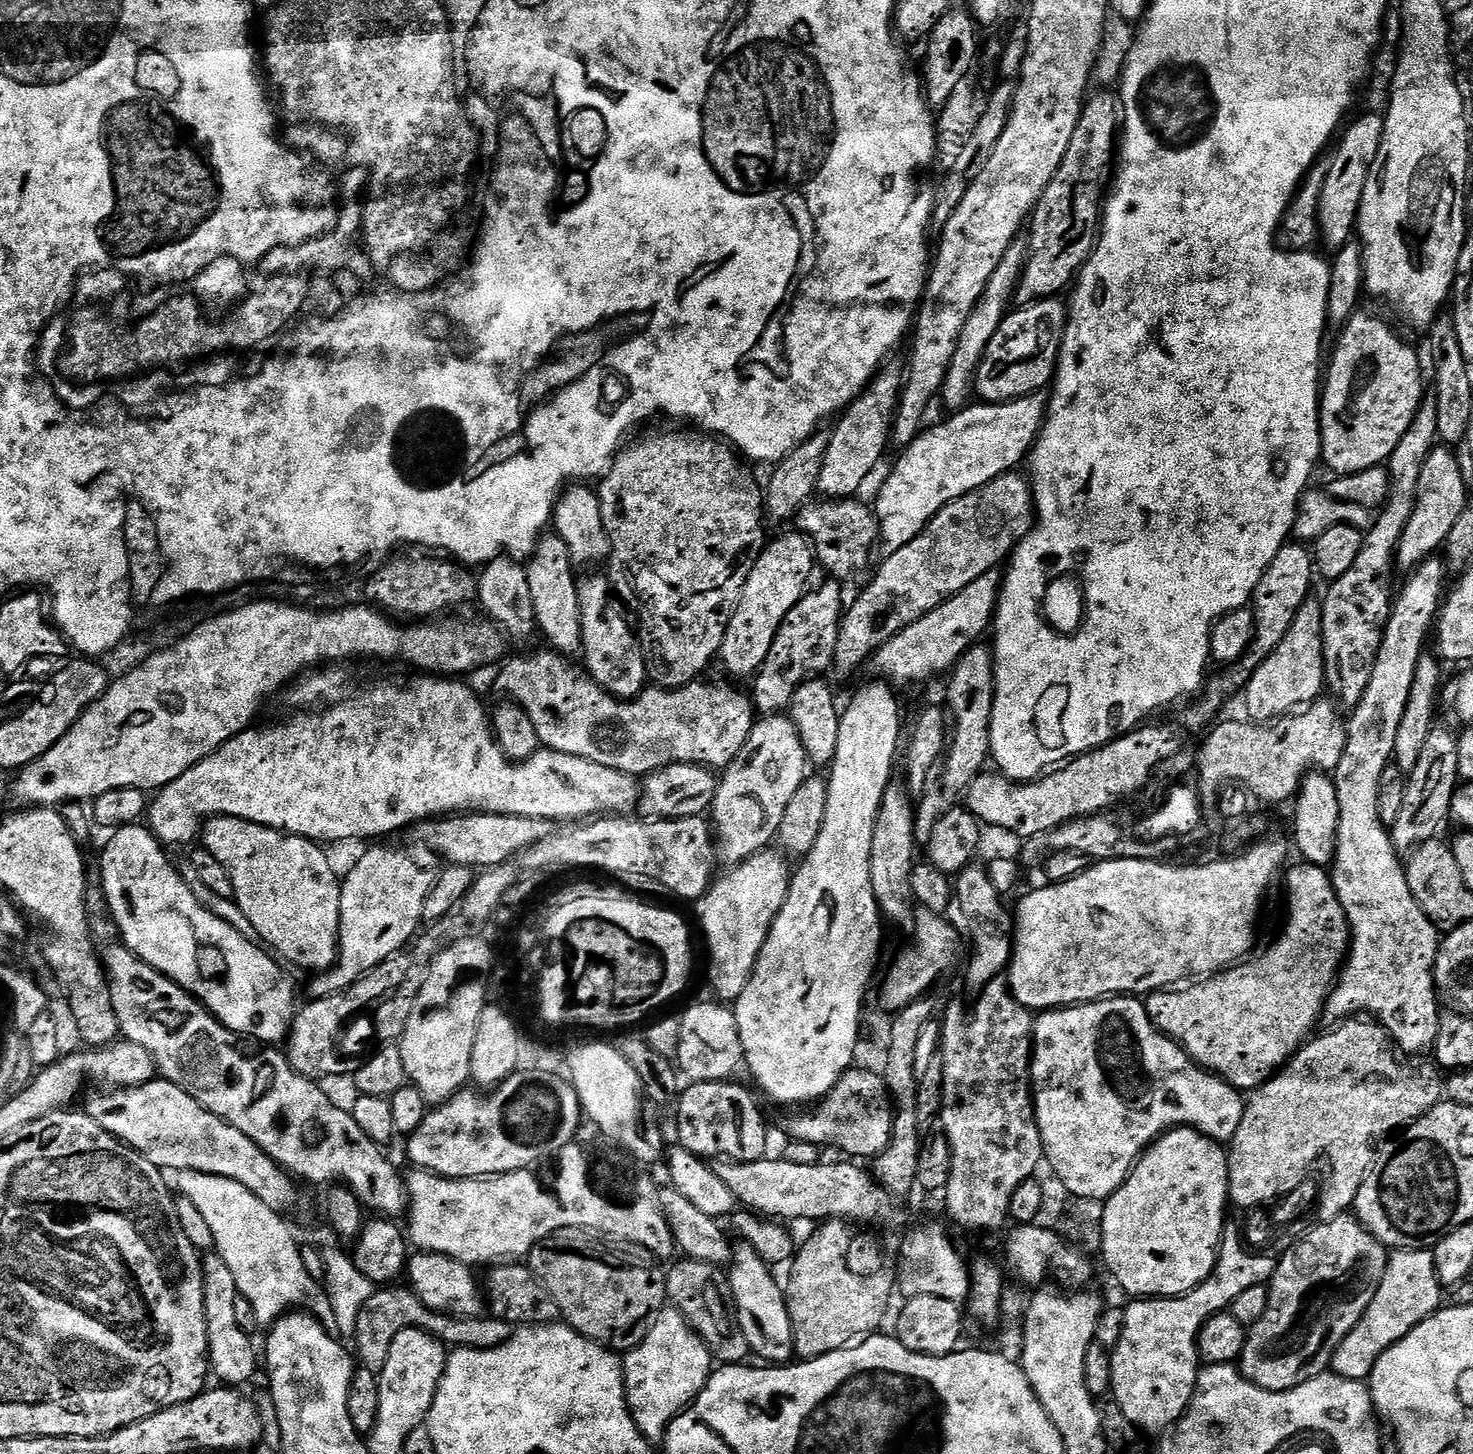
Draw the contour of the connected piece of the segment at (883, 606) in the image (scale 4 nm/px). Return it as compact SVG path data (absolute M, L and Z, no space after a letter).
M1016 470L1007 472L1005 476L986 482L986 486L950 502L922 529L918 538L906 542L902 550L894 550L883 557L884 565L876 577L861 590L860 597L853 604L851 601L847 605L841 617L832 659L832 672L838 679L850 679L859 670L860 663L864 659L865 663L891 636L897 636L903 628L918 622L918 618L930 614L930 610L942 606L952 596L957 596L963 588L970 586L970 582L974 582L974 578L982 578L982 574L999 569L1015 552L1016 545L1032 533L1036 523L1034 493L1029 477L1018 473Z

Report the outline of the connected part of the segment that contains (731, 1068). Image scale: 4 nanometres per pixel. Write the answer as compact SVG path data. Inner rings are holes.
M723 1003L696 1004L682 1013L681 1042L674 1059L685 1081L705 1084L715 1080L727 1081L744 1064L742 1038L738 1034L735 1011Z

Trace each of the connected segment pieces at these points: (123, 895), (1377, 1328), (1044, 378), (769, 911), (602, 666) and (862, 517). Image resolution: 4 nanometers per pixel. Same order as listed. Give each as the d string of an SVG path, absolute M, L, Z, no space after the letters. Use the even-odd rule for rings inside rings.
M133 826L130 828L118 828L109 836L112 837L109 838L108 845L105 846L104 853L100 856L98 867L103 880L105 898L108 899L112 916L119 929L119 939L122 941L123 947L129 948L139 960L146 962L151 968L163 974L163 976L171 978L172 981L174 981L175 984L179 984L181 988L185 988L190 995L196 997L229 1032L235 1034L237 1037L253 1036L256 1040L265 1040L268 1046L279 1045L276 1044L279 1040L287 1041L290 1033L293 1031L294 1021L298 1015L298 1003L296 1004L296 992L292 989L292 984L288 981L287 974L276 965L276 963L278 963L277 957L265 951L261 945L250 942L243 931L239 932L239 930L236 929L237 925L235 923L227 924L226 922L222 922L220 914L216 912L212 913L210 909L203 908L203 906L200 905L199 898L192 893L193 885L189 883L189 881L181 878L177 865L174 866L168 861L167 854L169 855L169 853L165 851L160 841L152 835L147 827Z
M1393 1251L1388 1257L1387 1266L1382 1269L1380 1285L1376 1288L1375 1294L1371 1296L1370 1306L1364 1309L1358 1324L1350 1330L1350 1334L1336 1347L1336 1353L1330 1357L1331 1371L1342 1378L1367 1381L1376 1369L1378 1358L1382 1358L1382 1354L1386 1354L1386 1350L1390 1350L1390 1346L1394 1346L1399 1340L1406 1338L1406 1334L1410 1334L1412 1328L1421 1324L1422 1321L1430 1319L1438 1311L1442 1304L1440 1291L1442 1291L1442 1285L1436 1269L1436 1257L1431 1251Z
M1045 298L1017 307L1004 317L976 371L974 392L981 401L1007 404L1009 400L1035 396L1051 385L1068 325L1067 307L1060 302L1056 298Z
M772 851L759 852L743 864L735 865L729 871L732 872L729 876L721 880L719 877L694 904L700 915L700 924L704 927L704 936L708 939L708 952L712 955L712 969L708 976L712 979L713 990L721 996L717 997L724 1002L734 1002L742 990L746 990L768 937L768 930L788 896L789 861L783 851Z
M596 576L579 585L580 609L582 610L582 657L588 666L587 675L593 684L625 702L635 701L650 680L650 668L639 635L632 633L626 617L608 593L608 584ZM645 664L645 665L644 665ZM648 667L648 668L647 668ZM648 680L648 681L647 681Z
M836 498L824 509L816 508L808 520L807 531L820 532L824 540L815 541L814 556L836 582L856 580L872 564L872 551L880 544L880 522L876 513L860 501L860 498Z

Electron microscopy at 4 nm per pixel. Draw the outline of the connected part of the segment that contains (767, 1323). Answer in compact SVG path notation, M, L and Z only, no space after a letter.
M740 1242L734 1248L734 1267L731 1269L732 1280L732 1296L736 1299L736 1316L735 1323L738 1325L740 1332L745 1336L751 1351L757 1356L760 1355L761 1361L767 1362L772 1366L784 1366L793 1359L794 1349L796 1347L796 1335L792 1329L792 1319L790 1318L790 1310L788 1309L788 1301L786 1299L785 1289L778 1281L772 1277L773 1269L764 1263L762 1257L747 1242Z

